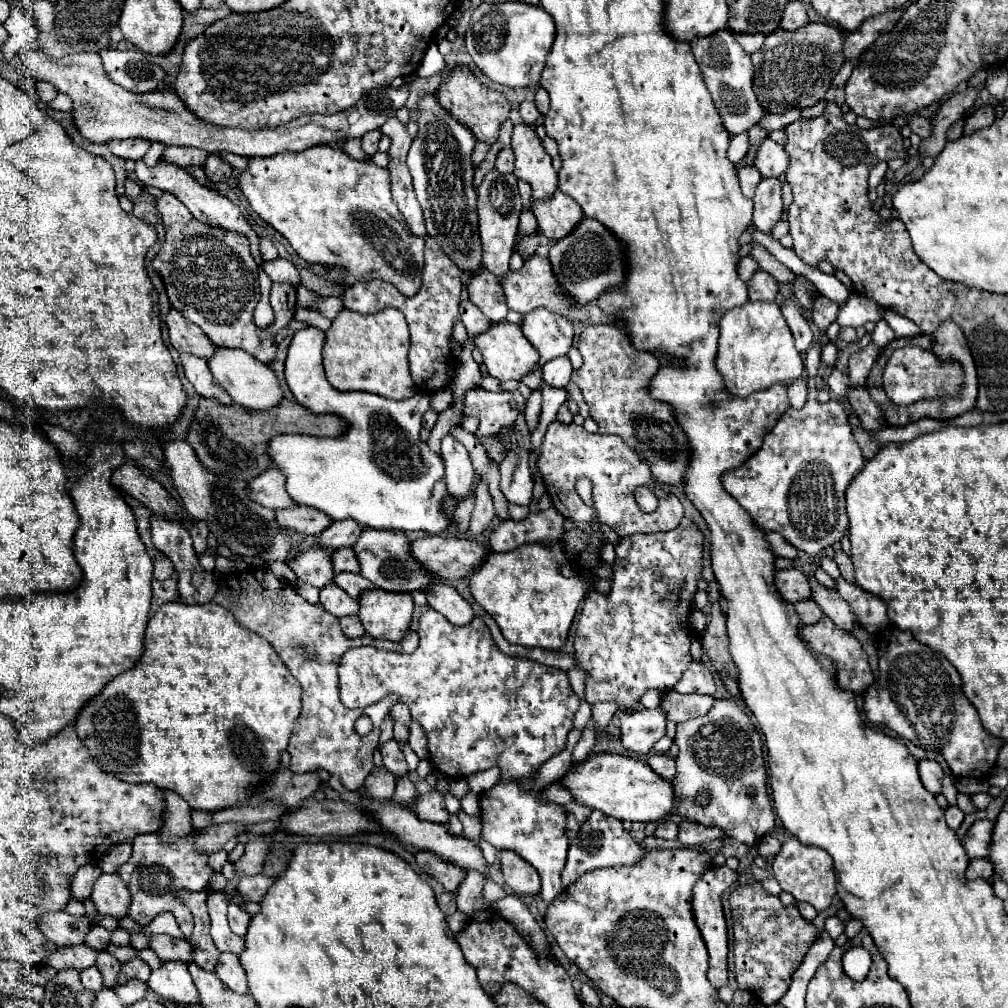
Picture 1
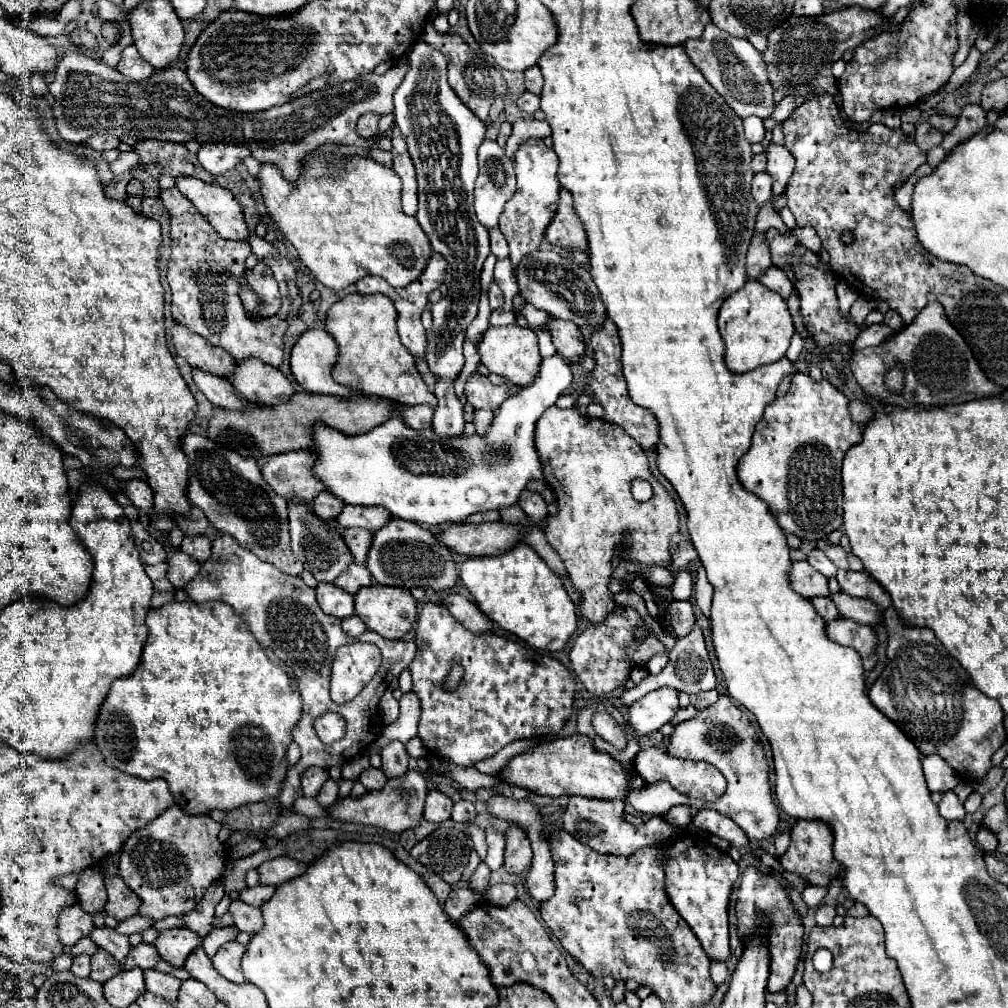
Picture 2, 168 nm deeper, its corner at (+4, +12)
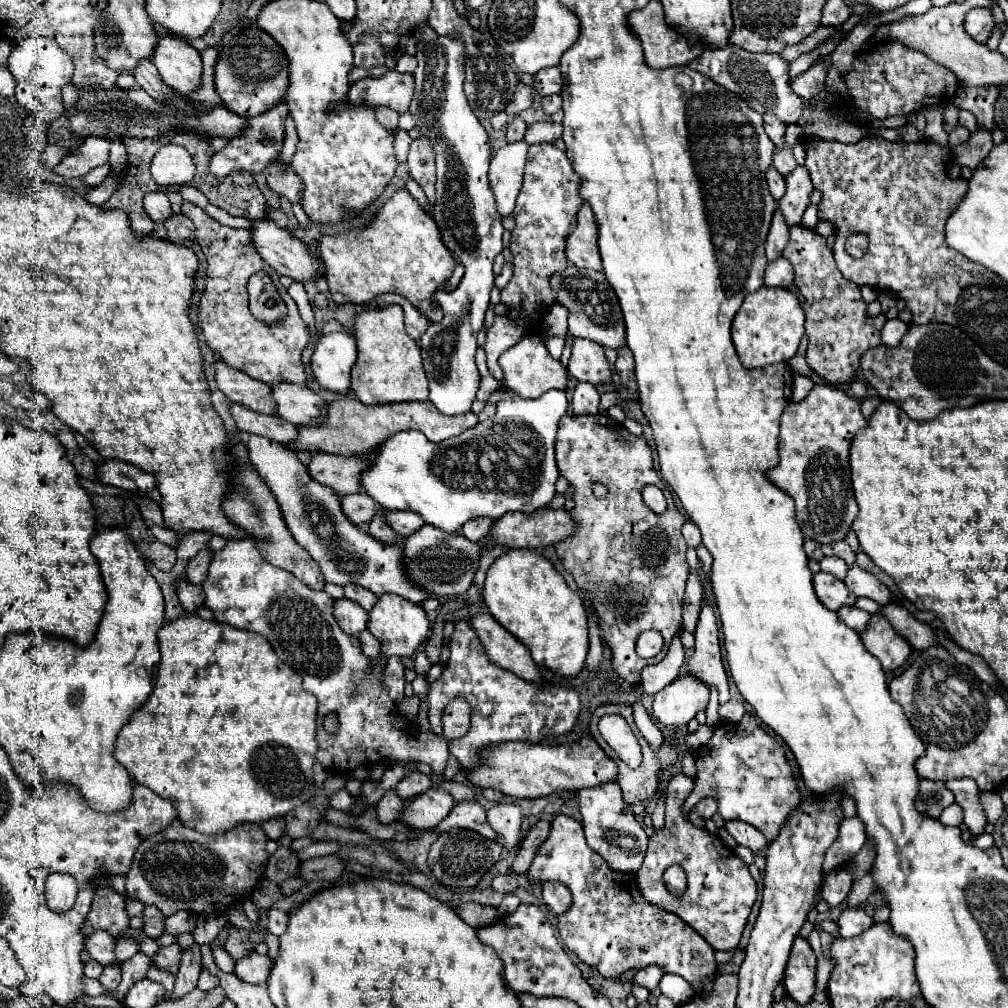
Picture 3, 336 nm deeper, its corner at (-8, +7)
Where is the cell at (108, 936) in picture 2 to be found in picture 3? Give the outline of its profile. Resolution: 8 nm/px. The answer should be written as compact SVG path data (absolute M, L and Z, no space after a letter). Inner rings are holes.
M136 953L136 957L132 957L132 959L128 959L128 961L124 961L120 967L122 967L122 983L120 983L120 987L116 989L116 997L118 997L118 1001L124 1001L124 995L126 995L126 991L136 983L136 981L140 981L140 979L144 979L146 977L146 971L150 969L150 957L146 957L144 953Z

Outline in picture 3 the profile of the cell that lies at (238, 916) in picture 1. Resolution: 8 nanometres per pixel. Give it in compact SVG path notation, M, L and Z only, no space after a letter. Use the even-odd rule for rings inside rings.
M274 907L268 911L268 931L272 935L280 937L286 931L286 921L288 921L288 915L284 911L278 911Z

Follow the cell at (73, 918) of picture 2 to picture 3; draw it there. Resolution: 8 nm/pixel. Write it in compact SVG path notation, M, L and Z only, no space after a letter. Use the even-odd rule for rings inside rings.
M96 931L92 935L88 935L88 939L84 941L84 949L90 953L90 957L102 965L110 965L116 963L114 959L114 945L116 941L104 933L104 931Z

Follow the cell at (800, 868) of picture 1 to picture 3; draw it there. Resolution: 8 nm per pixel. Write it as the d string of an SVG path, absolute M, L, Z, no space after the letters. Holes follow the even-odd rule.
M858 817L842 819L840 835L824 855L822 871L832 873L832 871L840 869L842 865L846 865L864 847L864 843L866 843L864 823Z

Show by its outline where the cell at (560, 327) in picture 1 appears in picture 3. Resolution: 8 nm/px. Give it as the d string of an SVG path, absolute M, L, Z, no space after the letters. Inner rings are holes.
M576 337L572 343L568 373L578 381L588 381L594 385L602 381L610 381L610 375L612 375L602 345L580 337Z

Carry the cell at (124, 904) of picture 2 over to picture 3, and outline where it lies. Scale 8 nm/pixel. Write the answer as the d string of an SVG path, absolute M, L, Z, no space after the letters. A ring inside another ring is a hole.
M146 905L144 913L142 913L142 919L144 919L144 931L148 937L152 939L158 939L162 933L164 933L164 915L156 909L156 905Z

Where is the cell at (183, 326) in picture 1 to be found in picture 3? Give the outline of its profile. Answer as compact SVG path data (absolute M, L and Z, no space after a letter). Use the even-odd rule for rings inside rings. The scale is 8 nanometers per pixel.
M222 359L214 361L216 371L216 383L218 389L232 399L234 403L244 403L246 407L258 411L258 413L276 413L270 387L266 383L260 383L258 379L248 377L246 373L232 369Z

